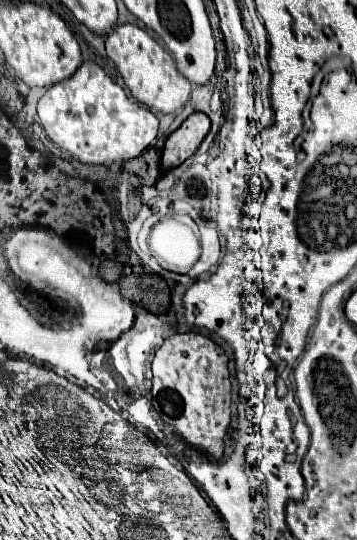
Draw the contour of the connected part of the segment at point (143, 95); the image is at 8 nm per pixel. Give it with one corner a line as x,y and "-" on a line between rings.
132,23
114,27
106,37
106,53
116,63
116,69
120,71
132,97
148,109
160,113
178,113
190,99
192,83
178,73
174,59
144,29

